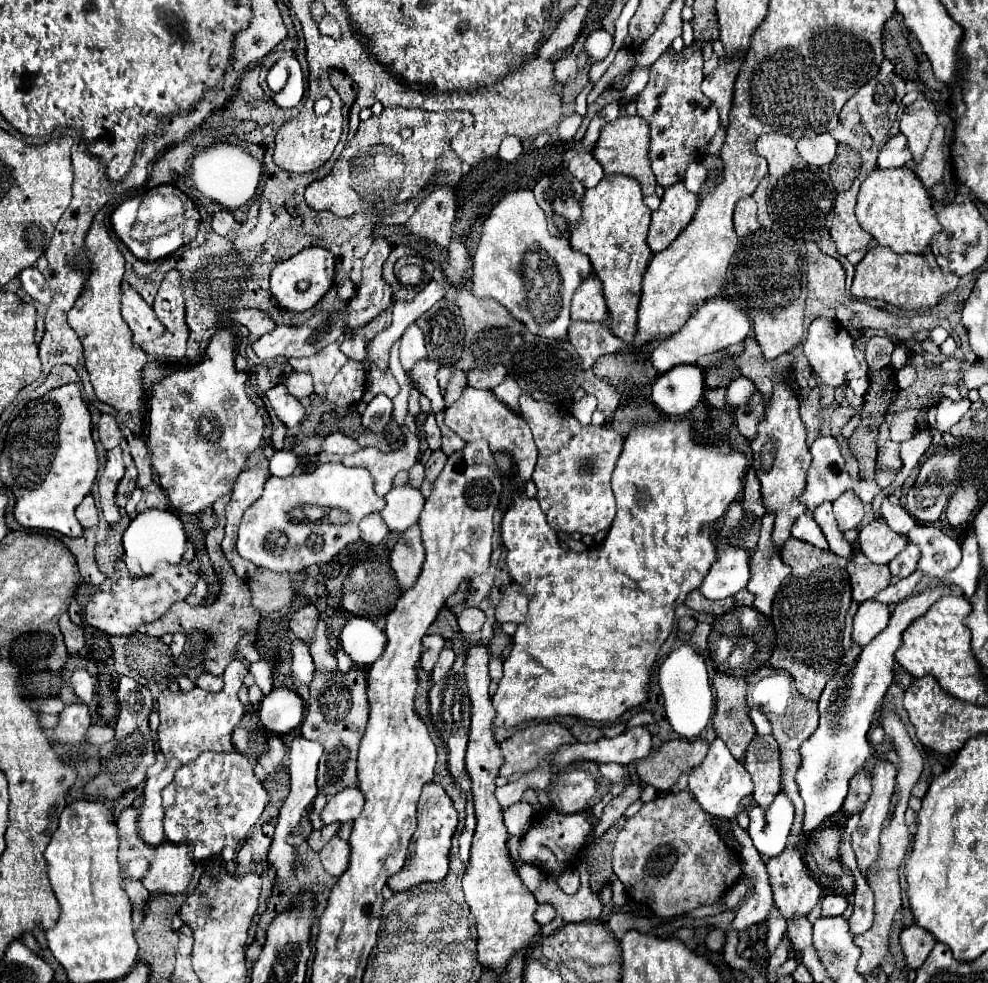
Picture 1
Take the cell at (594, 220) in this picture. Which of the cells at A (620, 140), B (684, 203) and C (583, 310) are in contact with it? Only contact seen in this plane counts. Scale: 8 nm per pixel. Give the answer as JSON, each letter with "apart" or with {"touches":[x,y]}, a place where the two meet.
{"A":{"touches":[629,176]},"B":{"touches":[647,234]},"C":{"touches":[603,294]}}

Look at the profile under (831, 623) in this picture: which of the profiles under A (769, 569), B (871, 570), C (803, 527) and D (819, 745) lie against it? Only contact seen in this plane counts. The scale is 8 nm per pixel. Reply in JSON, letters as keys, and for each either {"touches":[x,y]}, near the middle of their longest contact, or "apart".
{"A":{"touches":[782,582]},"B":{"touches":[849,580]},"C":{"touches":[809,543]},"D":{"touches":[827,682]}}

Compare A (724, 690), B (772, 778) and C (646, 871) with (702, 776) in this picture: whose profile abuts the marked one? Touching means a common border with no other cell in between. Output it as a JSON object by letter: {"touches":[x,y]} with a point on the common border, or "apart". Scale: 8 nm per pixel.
{"A":{"touches":[729,750]},"B":{"touches":[750,775]},"C":{"touches":[700,804]}}

